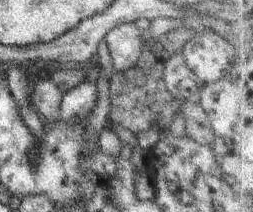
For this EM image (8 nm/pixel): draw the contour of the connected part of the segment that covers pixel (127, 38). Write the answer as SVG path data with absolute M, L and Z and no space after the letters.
M133 21L123 23L105 35L115 71L122 74L139 61L144 44L141 41L142 35L143 30L139 29Z

